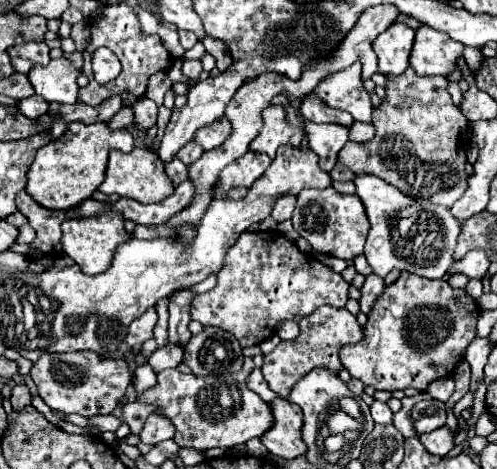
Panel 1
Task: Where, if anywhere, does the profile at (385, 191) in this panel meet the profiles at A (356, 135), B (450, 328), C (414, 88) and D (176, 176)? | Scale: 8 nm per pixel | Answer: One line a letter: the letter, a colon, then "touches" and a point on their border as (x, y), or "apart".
A: apart
B: touches (421, 276)
C: touches (402, 192)
D: apart

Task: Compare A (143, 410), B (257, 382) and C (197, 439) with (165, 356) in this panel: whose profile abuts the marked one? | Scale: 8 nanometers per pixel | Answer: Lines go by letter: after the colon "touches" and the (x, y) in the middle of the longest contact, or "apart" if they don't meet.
A: apart
B: apart
C: touches (166, 369)

